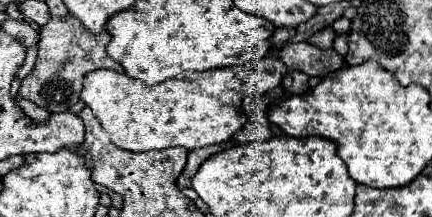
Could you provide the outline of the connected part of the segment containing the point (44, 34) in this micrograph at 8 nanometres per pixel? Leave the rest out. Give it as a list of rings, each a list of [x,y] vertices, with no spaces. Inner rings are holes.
[[[67,16],[65,20],[51,18],[43,28],[41,28],[41,40],[39,40],[39,54],[33,72],[21,82],[19,96],[25,100],[35,102],[37,106],[45,108],[47,112],[65,112],[73,108],[79,102],[79,96],[74,95],[75,86],[81,86],[85,74],[99,70],[99,68],[109,68],[115,72],[123,72],[123,66],[115,62],[113,58],[107,56],[105,46],[109,44],[109,34],[89,34],[81,22],[77,22],[73,16]]]

